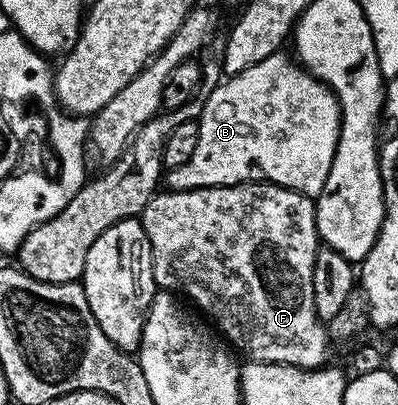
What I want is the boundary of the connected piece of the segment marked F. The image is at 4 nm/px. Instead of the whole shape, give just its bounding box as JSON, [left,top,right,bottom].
[139,180,331,370]

